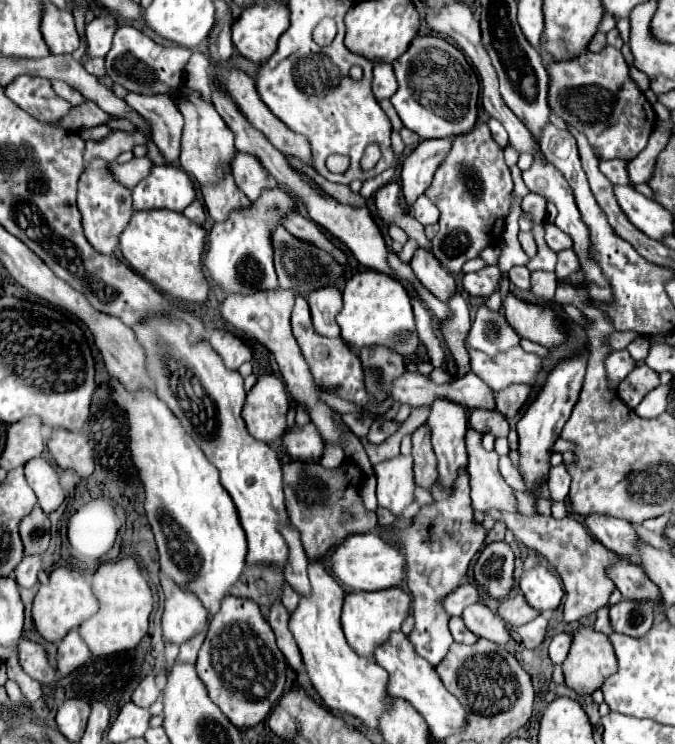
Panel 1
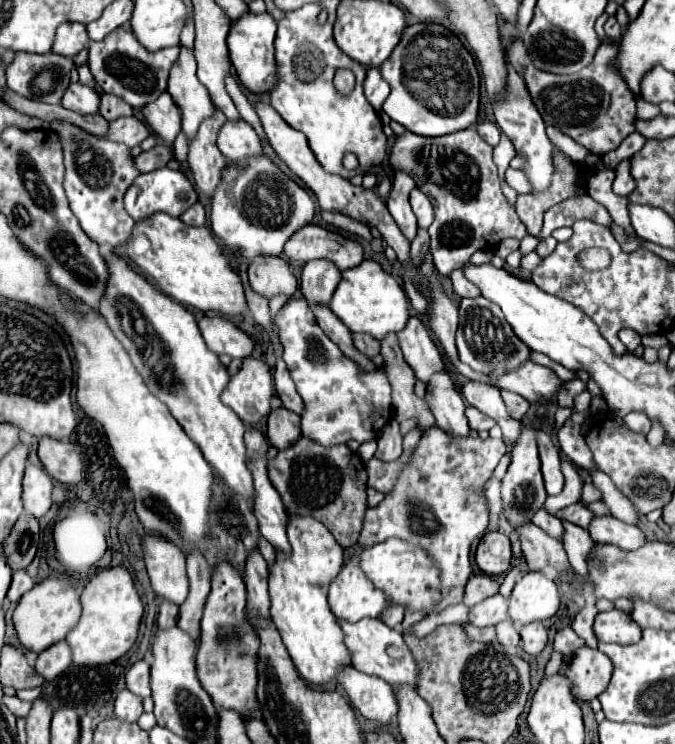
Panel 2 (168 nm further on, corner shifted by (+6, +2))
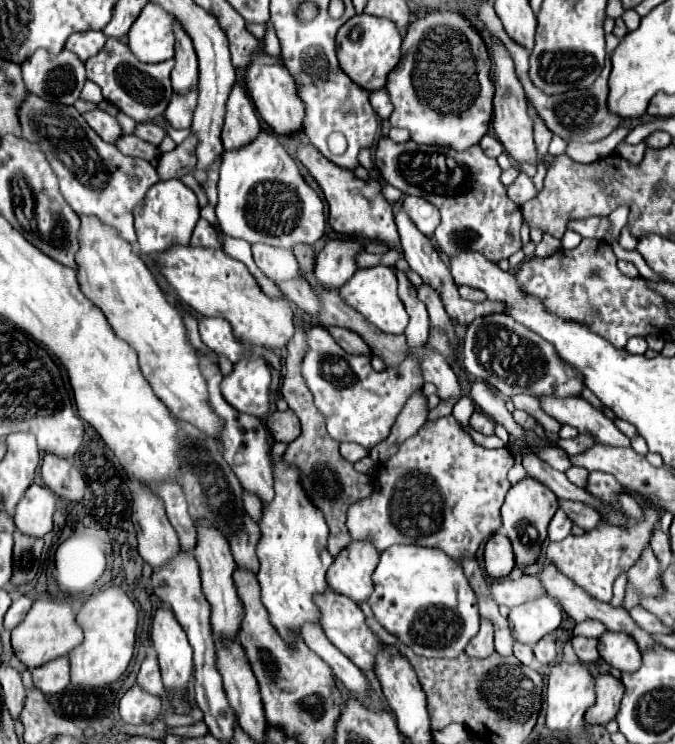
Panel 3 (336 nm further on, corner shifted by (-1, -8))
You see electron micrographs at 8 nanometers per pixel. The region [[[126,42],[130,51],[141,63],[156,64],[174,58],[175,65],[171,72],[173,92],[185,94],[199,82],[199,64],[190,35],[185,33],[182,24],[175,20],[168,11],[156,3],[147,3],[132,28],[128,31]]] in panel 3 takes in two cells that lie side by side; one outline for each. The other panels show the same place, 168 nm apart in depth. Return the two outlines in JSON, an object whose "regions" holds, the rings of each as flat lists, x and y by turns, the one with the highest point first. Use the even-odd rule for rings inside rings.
{"regions":[[[147,3,132,28,126,42,141,63,156,64,174,58,175,18,156,3]],[[174,20,173,28,175,65,171,72,171,84,173,92,185,94,199,82,199,64,190,35,185,33,177,20]]]}

